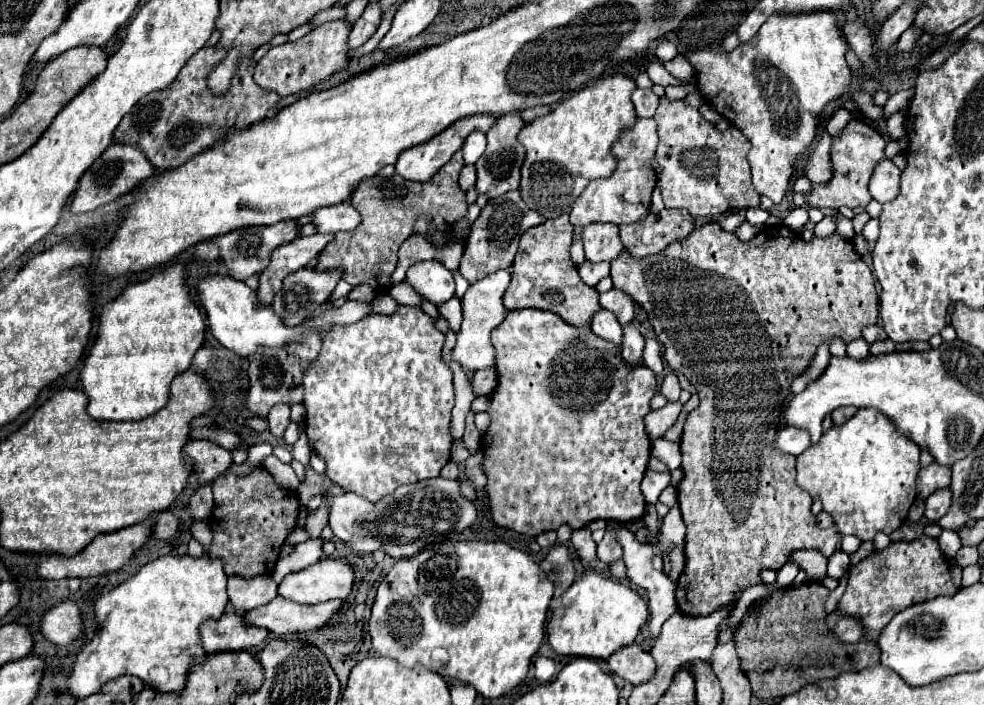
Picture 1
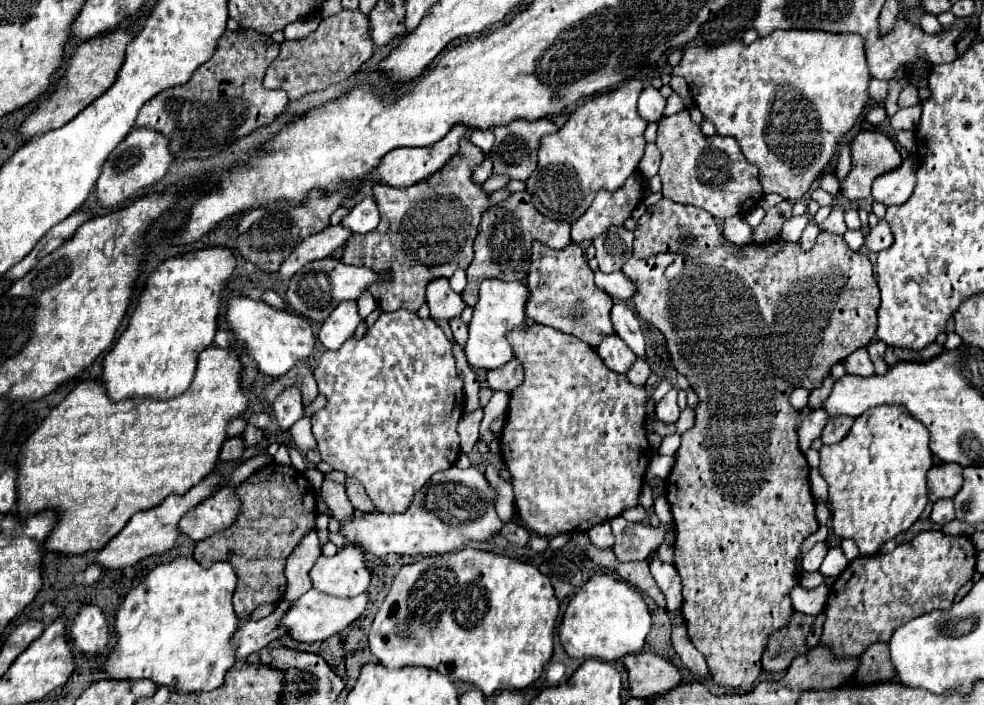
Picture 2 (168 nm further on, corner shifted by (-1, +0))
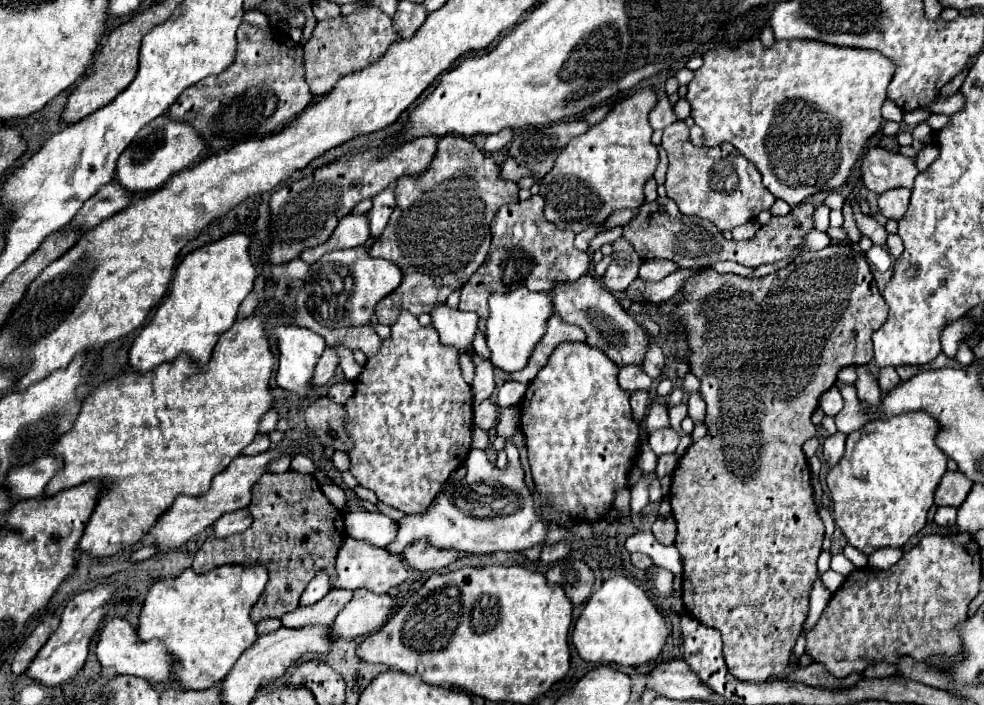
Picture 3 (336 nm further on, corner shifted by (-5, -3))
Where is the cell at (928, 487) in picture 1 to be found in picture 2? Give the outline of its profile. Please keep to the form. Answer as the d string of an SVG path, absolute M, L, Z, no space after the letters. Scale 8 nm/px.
M938 463L928 471L928 497L930 501L954 499L962 487L962 467L958 463Z

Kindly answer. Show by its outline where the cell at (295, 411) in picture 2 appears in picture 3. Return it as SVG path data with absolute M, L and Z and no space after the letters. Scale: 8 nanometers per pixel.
M326 348L322 358L316 364L316 370L314 370L314 376L312 376L312 382L310 382L312 388L322 388L334 376L336 366L338 366L336 352L332 352L332 348Z

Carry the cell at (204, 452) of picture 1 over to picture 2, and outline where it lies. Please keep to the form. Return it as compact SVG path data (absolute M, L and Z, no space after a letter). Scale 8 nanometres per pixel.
M230 437L224 447L222 447L222 453L220 453L220 459L222 461L234 461L234 459L240 459L242 453L246 451L246 443L242 437Z

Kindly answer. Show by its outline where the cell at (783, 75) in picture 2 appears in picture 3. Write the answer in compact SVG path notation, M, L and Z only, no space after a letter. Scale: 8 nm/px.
M756 40L738 48L718 48L704 56L704 64L694 72L688 84L686 100L692 106L692 118L704 130L704 146L730 142L762 174L764 186L790 206L808 196L842 186L866 140L882 126L880 106L886 98L886 86L894 74L894 64L876 50L832 46L820 40L776 40L770 48L756 52Z

